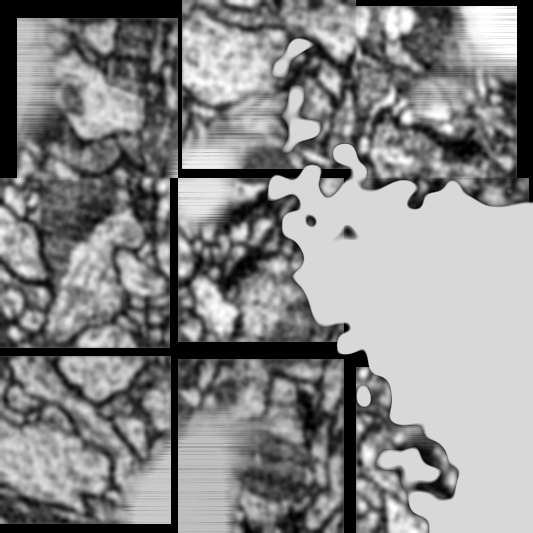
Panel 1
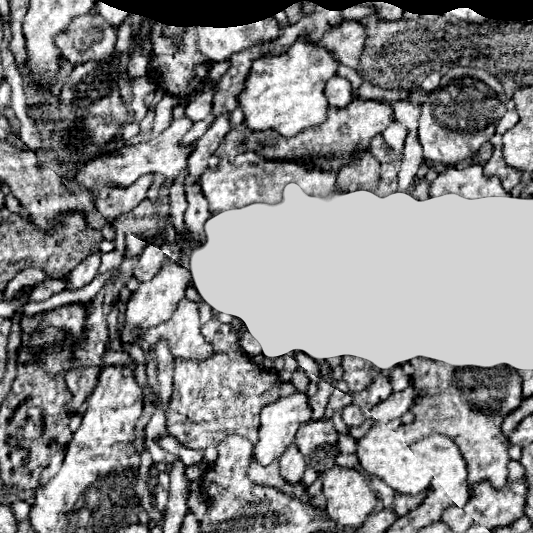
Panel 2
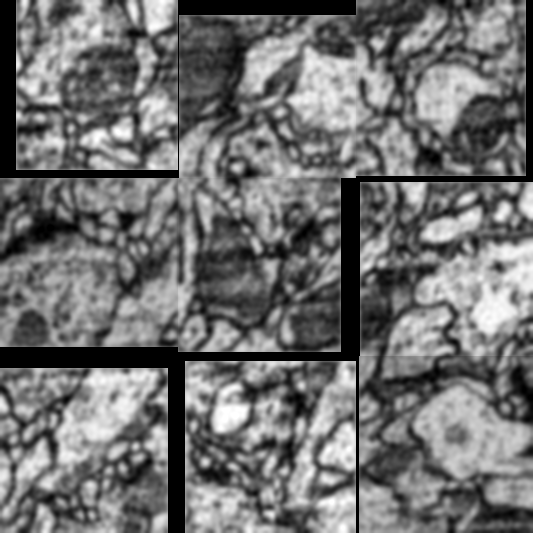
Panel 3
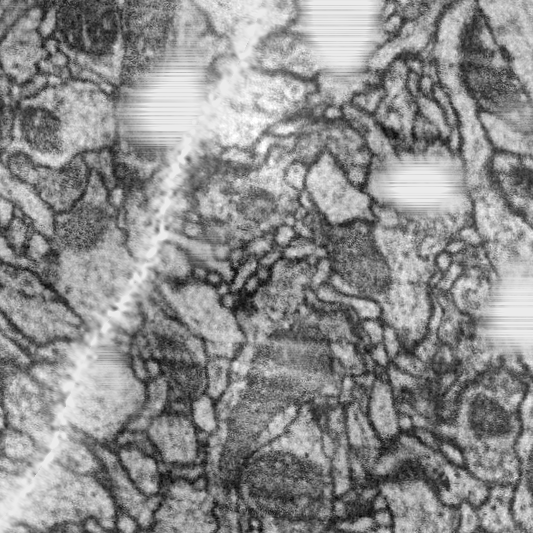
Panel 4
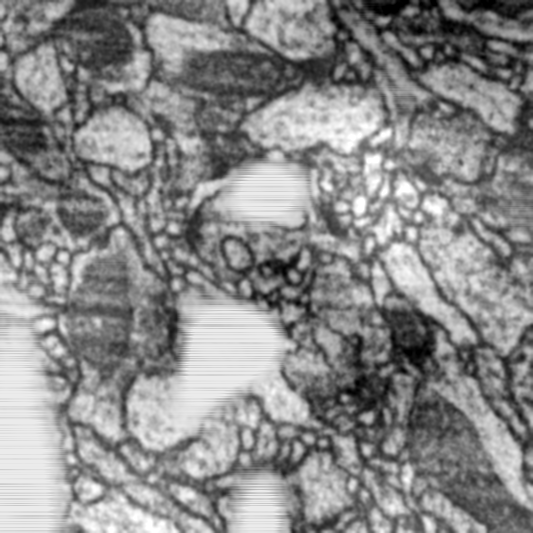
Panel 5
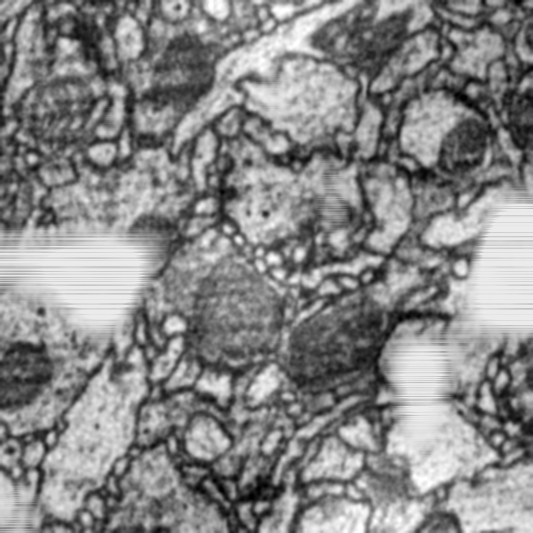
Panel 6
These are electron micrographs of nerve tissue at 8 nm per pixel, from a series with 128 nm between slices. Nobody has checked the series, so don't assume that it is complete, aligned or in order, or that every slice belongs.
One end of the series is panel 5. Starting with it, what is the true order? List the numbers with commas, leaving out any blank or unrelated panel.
5, 2, 1, 4, 6, 3

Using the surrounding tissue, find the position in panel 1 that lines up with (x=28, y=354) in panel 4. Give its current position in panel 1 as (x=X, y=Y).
(x=26, y=299)

